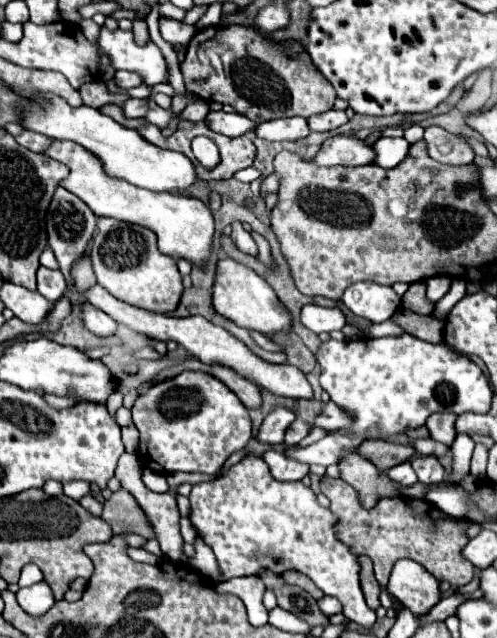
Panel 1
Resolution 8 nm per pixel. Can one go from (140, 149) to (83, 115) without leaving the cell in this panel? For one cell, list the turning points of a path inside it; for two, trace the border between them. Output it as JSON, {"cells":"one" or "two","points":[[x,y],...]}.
{"cells":"one","points":[[112,137]]}

